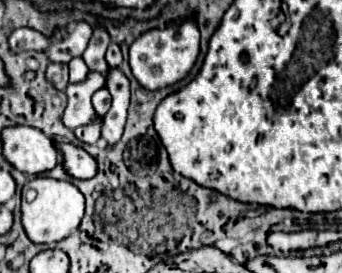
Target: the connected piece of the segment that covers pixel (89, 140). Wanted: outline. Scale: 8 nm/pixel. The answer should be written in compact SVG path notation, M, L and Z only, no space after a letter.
M96 122L90 124L90 126L80 126L80 128L74 130L74 134L84 144L96 144L96 140L98 140L98 126L96 126Z

